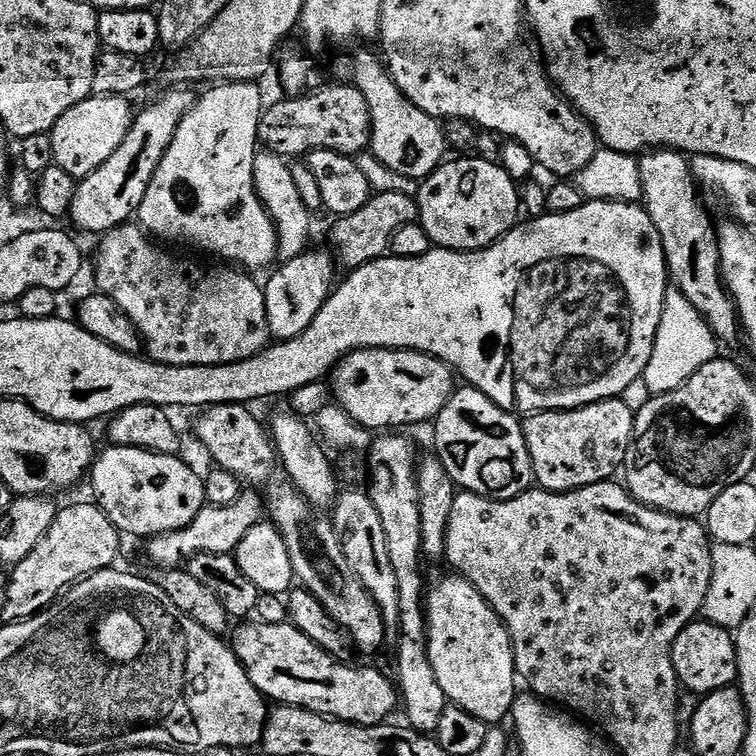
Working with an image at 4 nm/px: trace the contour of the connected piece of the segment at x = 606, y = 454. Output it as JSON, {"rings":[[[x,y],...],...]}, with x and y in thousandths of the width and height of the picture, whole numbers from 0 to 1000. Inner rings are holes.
{"rings":[[[823,526],[813,529],[792,529],[790,534],[776,534],[774,540],[754,540],[750,545],[710,545],[700,549],[692,557],[693,578],[696,579],[696,590],[698,599],[704,607],[704,627],[708,639],[722,651],[758,651],[761,646],[774,646],[782,640],[790,640],[798,635],[810,635],[811,631],[821,623],[823,615],[831,606],[831,591],[836,589],[836,558],[839,548],[833,542],[833,537],[828,537],[828,532]]]}

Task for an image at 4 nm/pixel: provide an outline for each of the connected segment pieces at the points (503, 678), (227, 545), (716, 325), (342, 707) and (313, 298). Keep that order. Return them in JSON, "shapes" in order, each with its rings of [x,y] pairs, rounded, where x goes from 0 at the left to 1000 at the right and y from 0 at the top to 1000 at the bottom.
{"shapes":[[[[597,761],[571,772],[563,783],[569,880],[594,933],[656,960],[667,955],[661,952],[673,951],[685,919],[677,845],[661,813],[640,795],[640,787],[612,762]]],[[[319,649],[315,664],[310,664],[303,672],[272,669],[247,698],[237,698],[235,702],[225,704],[221,709],[200,710],[194,716],[197,743],[208,746],[212,754],[233,754],[255,735],[300,735],[311,731],[320,712],[325,712],[333,697],[351,687],[352,667],[345,652],[343,656],[339,651],[343,649]]],[[[862,198],[845,208],[847,230],[849,233],[849,274],[857,279],[870,310],[876,315],[878,340],[884,348],[884,364],[888,374],[909,394],[913,405],[929,415],[931,425],[947,444],[948,451],[968,455],[974,443],[980,443],[979,418],[974,413],[974,401],[968,390],[958,380],[958,370],[952,365],[952,319],[948,303],[942,302],[942,294],[926,272],[927,255],[923,253],[921,237],[915,233],[915,220],[911,208],[902,201],[888,198]]],[[[335,823],[312,836],[312,843],[304,847],[304,856],[317,872],[317,880],[325,886],[331,902],[356,927],[384,937],[403,937],[422,947],[437,952],[451,952],[478,963],[496,963],[507,959],[508,952],[519,940],[526,937],[526,910],[517,899],[512,899],[503,889],[492,884],[466,884],[464,877],[450,877],[429,862],[414,848],[390,829],[385,823],[378,825],[345,825]]],[[[403,331],[382,344],[386,344],[382,349],[373,351],[370,356],[366,353],[358,361],[361,365],[356,368],[354,376],[348,377],[354,438],[370,452],[388,450],[390,444],[405,438],[442,381],[439,344],[431,335]]]]}

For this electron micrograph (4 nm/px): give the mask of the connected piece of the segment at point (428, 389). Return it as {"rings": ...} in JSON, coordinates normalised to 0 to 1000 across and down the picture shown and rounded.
{"rings":[[[479,460],[460,467],[444,483],[438,503],[443,533],[468,560],[488,569],[529,569],[533,561],[575,557],[601,517],[599,488],[577,471],[516,460]]]}

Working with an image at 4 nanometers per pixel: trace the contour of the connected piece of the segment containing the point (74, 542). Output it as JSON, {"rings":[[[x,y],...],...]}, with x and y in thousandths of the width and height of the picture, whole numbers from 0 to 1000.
{"rings":[[[126,665],[101,667],[86,677],[85,673],[75,676],[74,689],[66,696],[66,701],[61,701],[61,712],[56,712],[56,717],[50,717],[50,722],[45,722],[45,728],[40,728],[40,733],[15,753],[8,796],[3,802],[4,824],[28,825],[45,819],[54,810],[62,810],[86,783],[99,778],[107,767],[115,767],[118,762],[149,750],[155,745],[153,734],[159,730],[159,714],[161,716],[161,705]]]}

